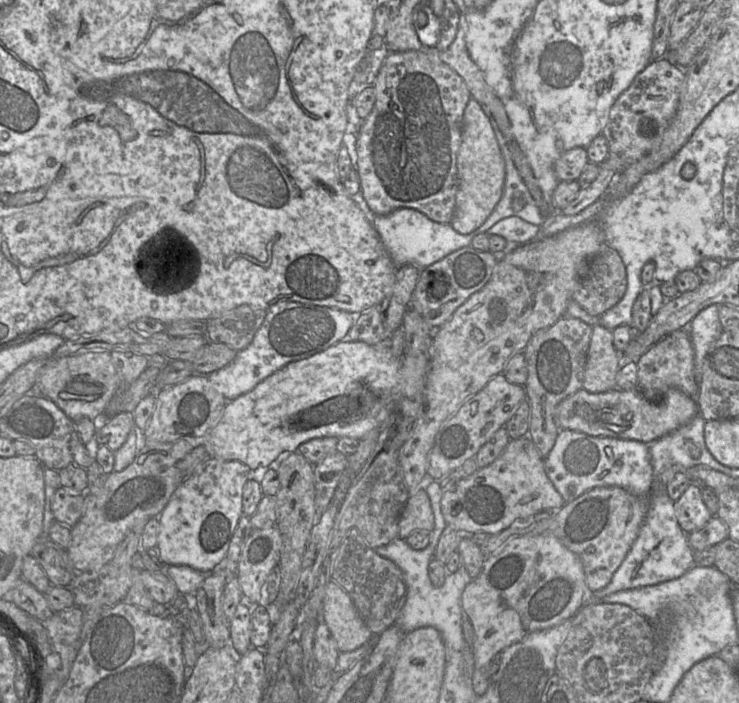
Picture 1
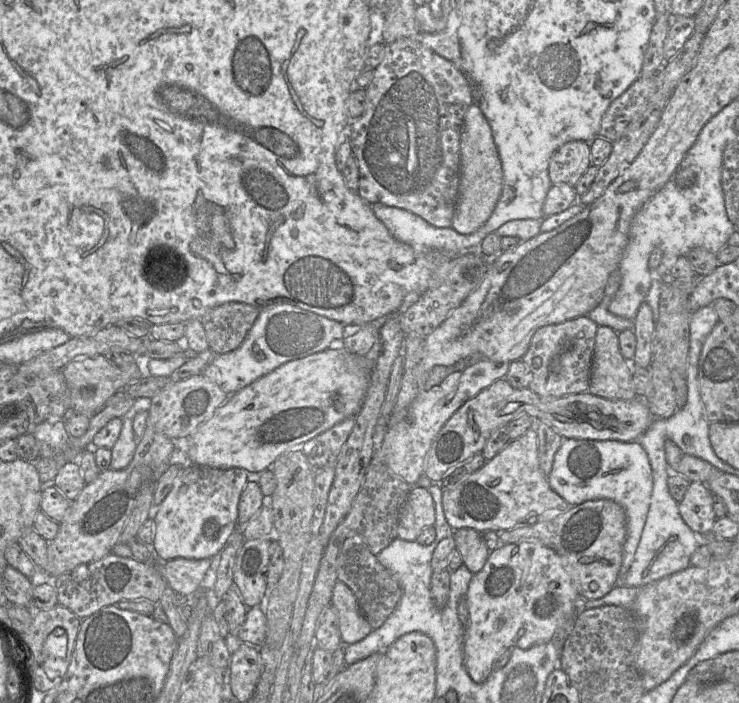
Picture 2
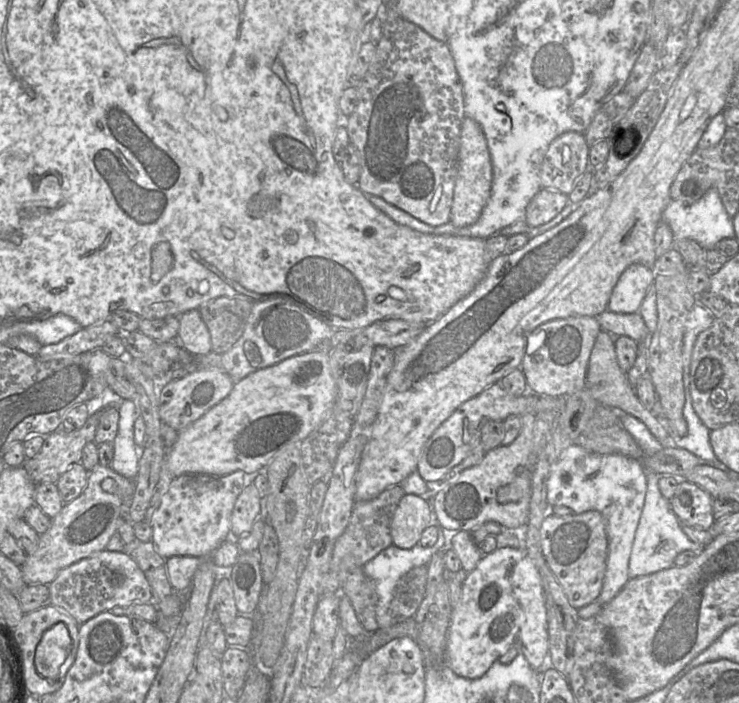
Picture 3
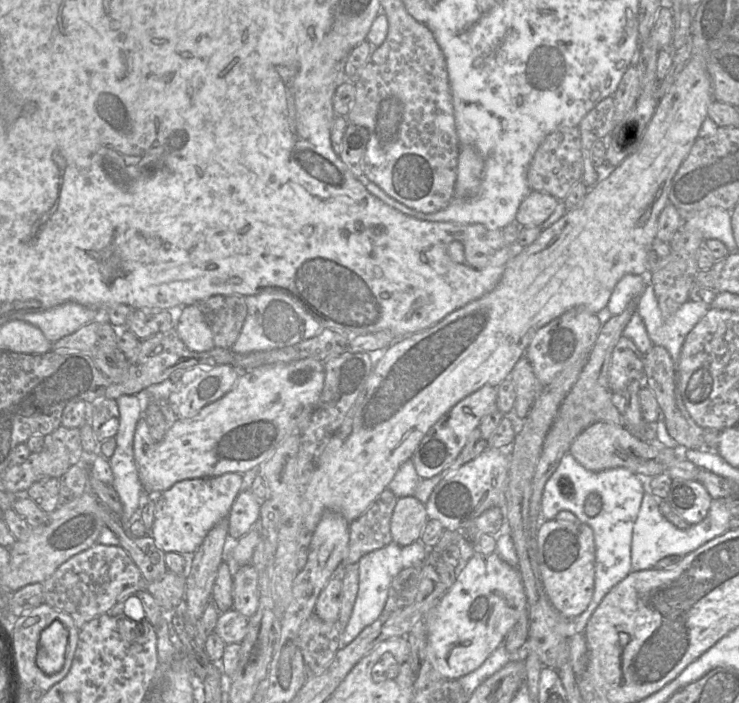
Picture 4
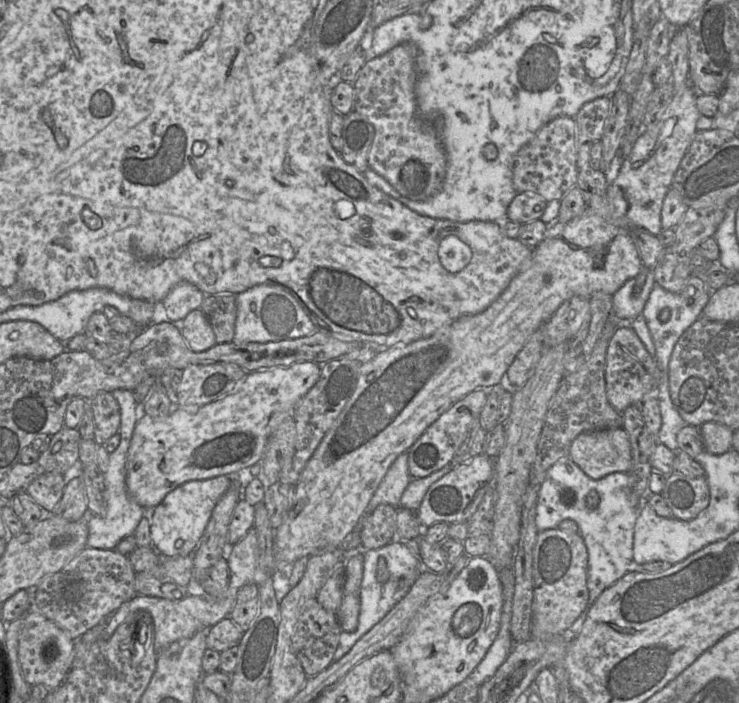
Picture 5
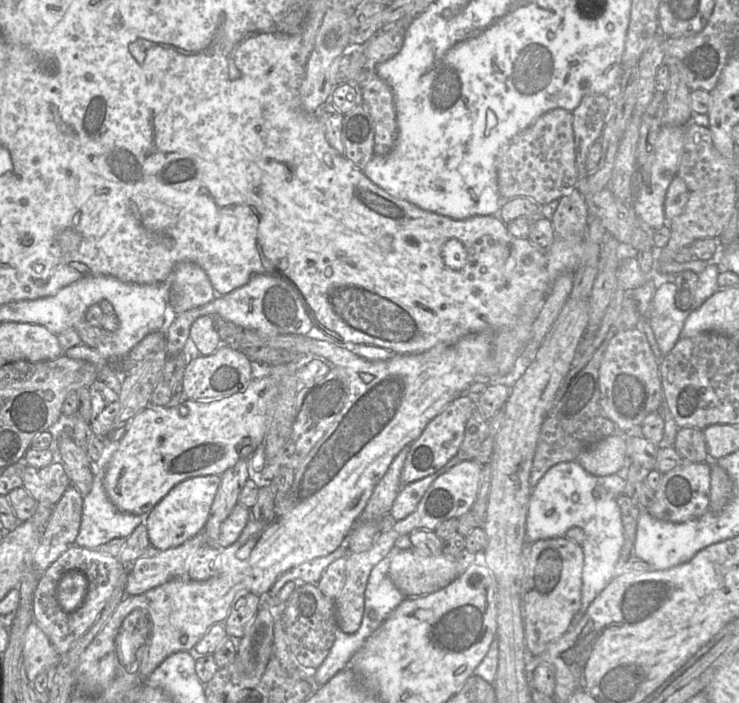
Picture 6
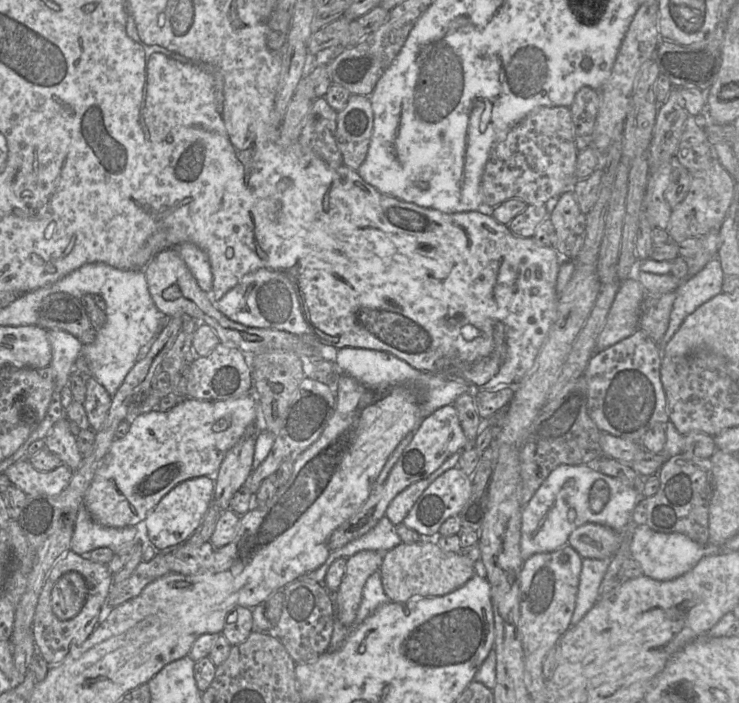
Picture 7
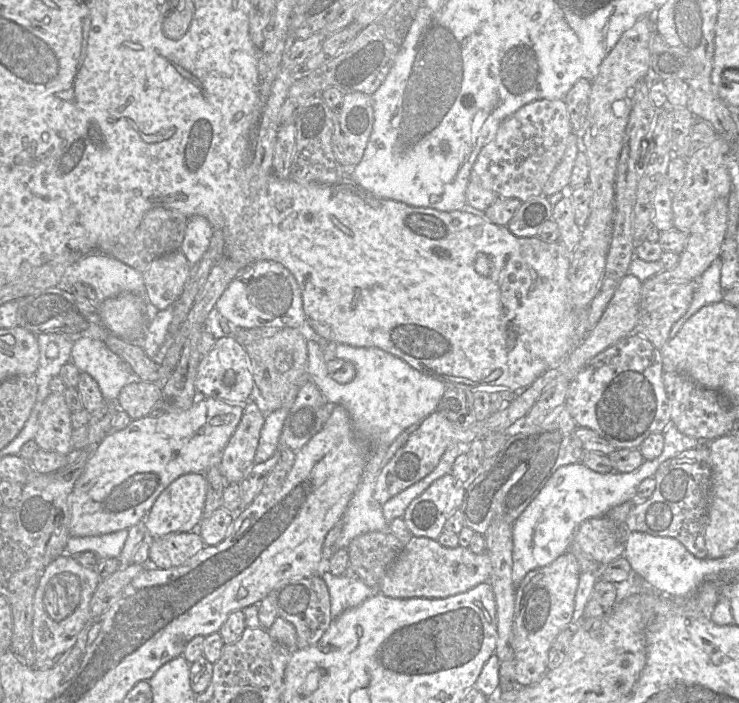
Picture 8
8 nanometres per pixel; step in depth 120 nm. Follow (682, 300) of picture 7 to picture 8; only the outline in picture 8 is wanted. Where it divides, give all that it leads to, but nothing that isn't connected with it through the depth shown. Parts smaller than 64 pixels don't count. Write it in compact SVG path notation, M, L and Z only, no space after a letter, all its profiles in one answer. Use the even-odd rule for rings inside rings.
M715 260L695 281L695 290L686 313L673 325L669 337L674 337L687 319L702 307L723 300L721 279L721 261Z

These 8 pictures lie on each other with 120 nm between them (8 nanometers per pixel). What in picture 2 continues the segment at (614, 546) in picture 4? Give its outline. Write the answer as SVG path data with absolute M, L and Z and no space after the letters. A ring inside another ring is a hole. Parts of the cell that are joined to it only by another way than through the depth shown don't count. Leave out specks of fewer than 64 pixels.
M564 439L555 454L548 481L551 488L571 506L589 500L609 499L622 506L627 517L627 535L623 547L621 567L618 572L618 584L602 598L594 600L583 598L581 600L579 598L579 607L576 607L577 615L584 609L604 605L631 608L640 588L623 585L622 582L633 562L647 518L653 490L652 469L646 451L637 440L621 442Z

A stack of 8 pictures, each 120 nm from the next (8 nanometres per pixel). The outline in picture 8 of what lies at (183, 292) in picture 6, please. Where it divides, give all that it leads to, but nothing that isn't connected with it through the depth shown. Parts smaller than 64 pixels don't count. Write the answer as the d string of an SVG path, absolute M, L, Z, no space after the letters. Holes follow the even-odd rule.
M192 216L188 219L185 236L180 250L190 265L198 262L210 245L213 228L202 216Z

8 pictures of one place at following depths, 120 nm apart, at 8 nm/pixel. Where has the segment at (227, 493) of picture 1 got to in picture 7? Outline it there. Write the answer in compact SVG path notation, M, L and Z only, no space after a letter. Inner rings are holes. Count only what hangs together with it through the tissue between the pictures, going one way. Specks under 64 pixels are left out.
M209 476L184 480L162 497L145 519L144 535L157 551L184 543L200 525L214 494L215 481Z

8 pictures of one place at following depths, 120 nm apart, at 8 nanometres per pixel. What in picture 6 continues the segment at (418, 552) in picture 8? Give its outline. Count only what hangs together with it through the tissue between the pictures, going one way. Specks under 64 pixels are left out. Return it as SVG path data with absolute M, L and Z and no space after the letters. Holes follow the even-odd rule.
M414 548L393 550L388 576L405 596L429 595L452 583L458 573L455 557L421 555Z

